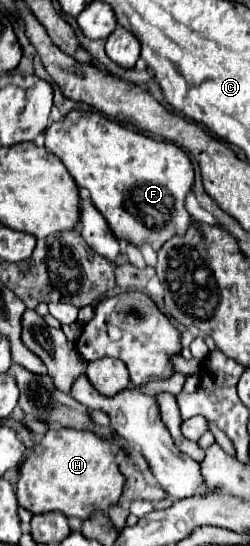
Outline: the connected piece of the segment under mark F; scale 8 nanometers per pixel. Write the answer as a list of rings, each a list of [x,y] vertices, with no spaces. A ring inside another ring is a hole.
[[[72,110],[64,120],[52,122],[46,128],[46,148],[64,162],[74,182],[80,188],[88,190],[92,204],[102,212],[110,230],[116,234],[116,240],[132,244],[136,248],[148,244],[158,252],[168,238],[186,234],[190,226],[196,226],[196,220],[184,206],[186,196],[192,190],[194,166],[180,146],[128,130],[120,122],[108,120],[96,112]]]

